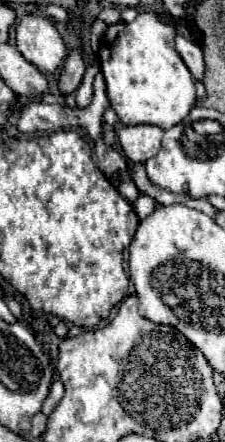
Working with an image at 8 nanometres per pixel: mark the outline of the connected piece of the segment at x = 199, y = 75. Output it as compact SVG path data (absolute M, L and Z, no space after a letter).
M177 35L175 37L175 47L181 55L181 59L185 61L185 65L189 67L191 75L197 79L197 81L203 81L203 75L205 75L205 61L203 61L203 51L197 43Z

